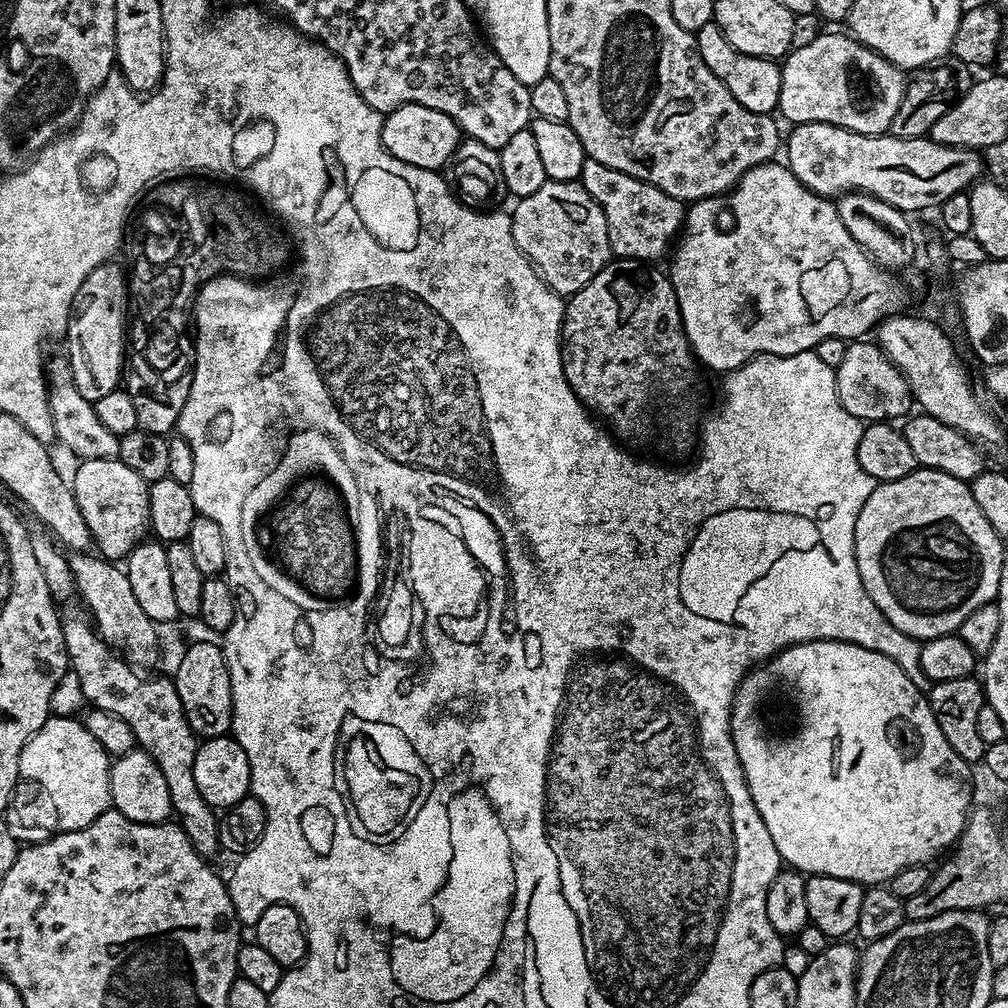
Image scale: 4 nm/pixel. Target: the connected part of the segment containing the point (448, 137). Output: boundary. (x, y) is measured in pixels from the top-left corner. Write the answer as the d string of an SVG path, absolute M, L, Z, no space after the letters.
M404 104L384 116L384 125L380 135L384 149L394 158L410 166L429 170L443 169L443 164L453 159L456 147L460 145L462 133L460 128L442 110L434 110L421 104Z

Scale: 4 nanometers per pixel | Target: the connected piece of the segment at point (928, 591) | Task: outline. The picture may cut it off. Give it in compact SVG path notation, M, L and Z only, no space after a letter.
M917 467L906 478L877 483L858 514L854 530L856 565L866 594L902 634L921 642L959 633L962 622L978 606L991 604L999 597L1002 562L1006 559L1004 544L994 526L986 522L986 514L978 510L971 487L933 468Z

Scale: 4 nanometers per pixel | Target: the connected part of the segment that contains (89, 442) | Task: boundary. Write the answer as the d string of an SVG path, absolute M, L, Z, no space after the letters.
M49 347L46 352L46 379L48 381L48 401L54 422L56 440L64 443L80 460L115 460L118 457L120 437L114 435L102 422L98 422L95 407L76 389L72 368L63 347Z

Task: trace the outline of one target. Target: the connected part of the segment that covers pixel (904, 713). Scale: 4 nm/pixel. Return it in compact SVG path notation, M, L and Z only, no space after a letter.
M841 640L802 642L783 648L781 652L751 669L740 681L740 685L736 688L736 696L732 700L732 741L748 789L754 798L754 806L758 814L762 814L762 822L766 822L766 830L770 830L774 846L778 846L781 861L797 872L846 878L865 886L887 885L888 881L894 878L894 874L898 874L898 870L906 870L919 864L931 865L935 856L943 857L964 833L969 811L974 804L973 769L962 758L958 758L958 754L954 754L954 746L946 742L946 734L942 734L938 718L934 718L934 710L928 705L927 695L908 677L906 670L898 666L898 662L890 662L886 654L878 654L874 650L866 650L850 642Z

